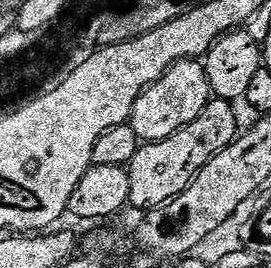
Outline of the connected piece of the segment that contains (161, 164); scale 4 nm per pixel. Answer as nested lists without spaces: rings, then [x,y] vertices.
[[[211,97],[204,112],[200,112],[200,116],[192,120],[192,124],[172,132],[172,136],[164,140],[139,145],[136,156],[132,156],[128,167],[129,205],[135,206],[138,212],[155,210],[157,206],[163,206],[188,189],[198,173],[239,137],[238,114],[234,108],[234,102]]]

